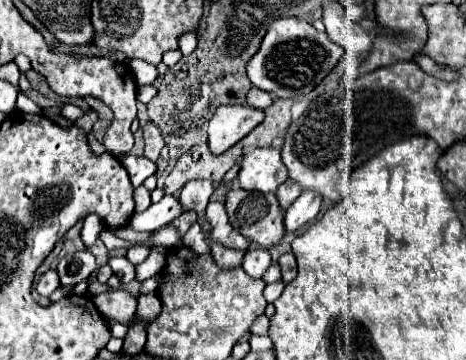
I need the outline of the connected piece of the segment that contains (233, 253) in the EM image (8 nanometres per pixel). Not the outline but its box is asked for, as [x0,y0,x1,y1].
[211,246,245,270]

